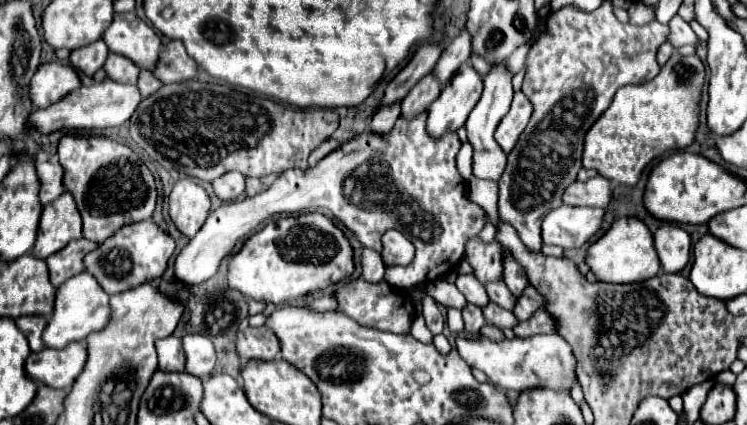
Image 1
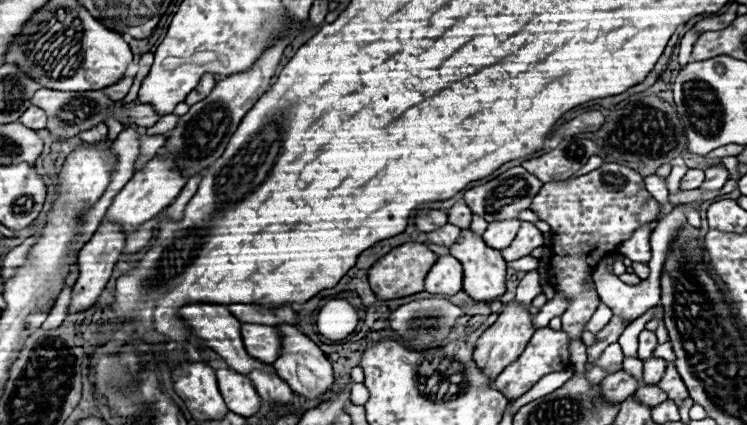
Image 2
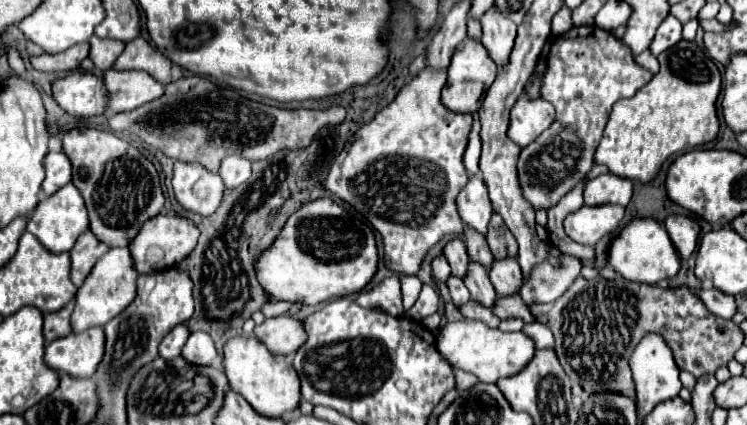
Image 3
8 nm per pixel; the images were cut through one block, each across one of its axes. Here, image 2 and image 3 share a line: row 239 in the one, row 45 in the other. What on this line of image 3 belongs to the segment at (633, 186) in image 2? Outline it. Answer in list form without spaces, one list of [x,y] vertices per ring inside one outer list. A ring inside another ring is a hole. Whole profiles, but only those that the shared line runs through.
[[[598,26],[590,28],[588,34],[592,42],[586,42],[584,38],[580,38],[580,34],[572,40],[566,34],[556,38],[546,58],[546,74],[542,78],[540,98],[552,102],[552,106],[556,108],[556,118],[552,126],[544,130],[544,134],[540,134],[540,138],[536,138],[526,148],[522,148],[518,158],[520,188],[524,190],[524,198],[532,202],[534,210],[550,210],[564,194],[568,194],[568,190],[572,190],[572,186],[576,186],[576,182],[580,182],[580,178],[584,178],[590,172],[590,168],[594,166],[596,146],[602,138],[602,130],[608,122],[614,102],[618,102],[620,98],[632,98],[636,90],[640,90],[654,76],[650,70],[636,66],[632,50],[628,50],[628,46],[620,42],[614,34]]]

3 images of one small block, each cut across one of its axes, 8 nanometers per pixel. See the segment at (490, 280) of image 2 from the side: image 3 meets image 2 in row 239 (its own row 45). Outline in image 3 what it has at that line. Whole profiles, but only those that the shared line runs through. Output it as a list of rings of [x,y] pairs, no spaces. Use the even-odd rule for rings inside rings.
[[[466,38],[454,52],[450,68],[448,68],[448,80],[442,90],[442,102],[448,106],[448,110],[456,110],[456,114],[474,114],[480,108],[480,102],[488,90],[488,86],[494,82],[498,74],[496,64],[488,58],[488,52],[480,42],[474,42]]]

